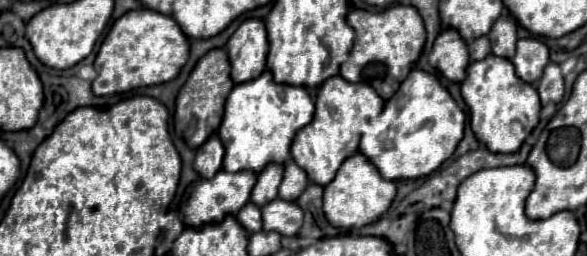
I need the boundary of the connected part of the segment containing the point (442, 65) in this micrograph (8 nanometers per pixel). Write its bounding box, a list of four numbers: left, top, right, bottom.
[429,28,469,82]

